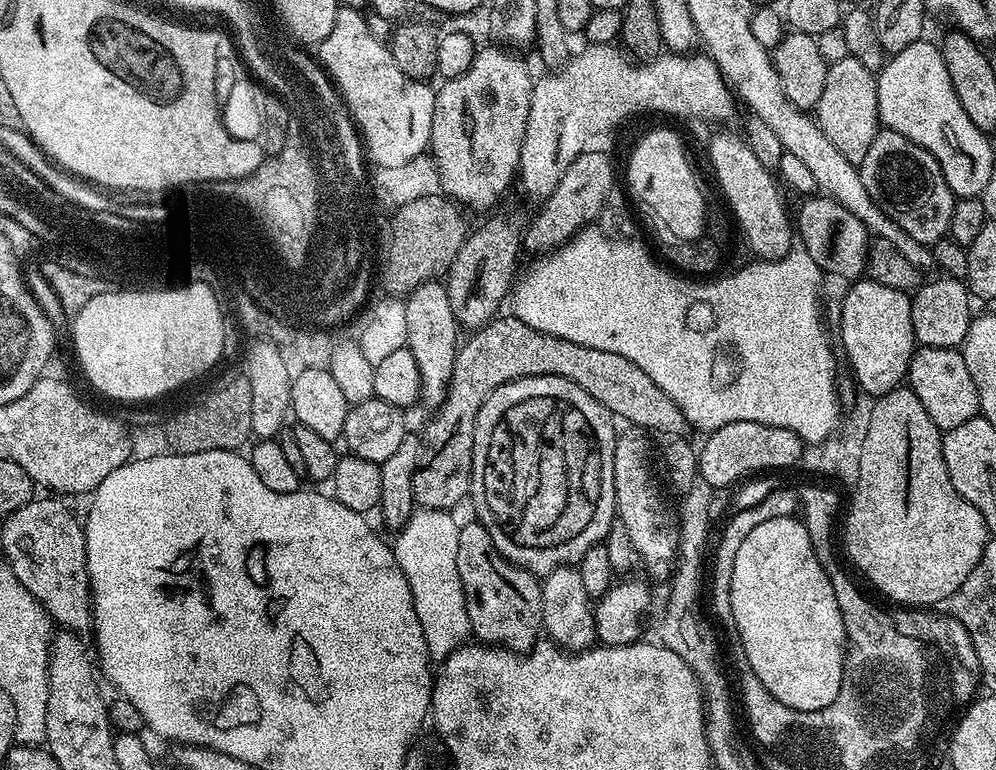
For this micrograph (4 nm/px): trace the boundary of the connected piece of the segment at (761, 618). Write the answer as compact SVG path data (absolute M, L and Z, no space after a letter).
M796 516L770 518L762 526L754 526L734 557L734 570L730 582L730 610L736 623L735 635L740 636L747 667L758 674L758 682L782 702L782 706L796 711L822 710L838 698L844 677L846 641L842 610L834 598L834 586L818 562L818 554L810 542L803 519Z

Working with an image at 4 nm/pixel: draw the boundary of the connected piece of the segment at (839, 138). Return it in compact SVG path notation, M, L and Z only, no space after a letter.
M847 56L842 62L828 66L826 86L822 86L822 98L814 109L814 119L823 134L834 142L834 147L843 154L847 162L859 165L870 151L877 132L881 131L880 111L878 110L877 73L866 70L858 58Z

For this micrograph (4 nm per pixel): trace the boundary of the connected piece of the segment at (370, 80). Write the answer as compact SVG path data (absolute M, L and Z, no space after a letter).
M337 7L334 27L318 45L318 52L320 52L318 60L324 71L331 77L343 104L355 121L362 137L363 147L366 149L367 159L376 166L402 166L416 157L423 157L432 143L436 92L431 88L431 83L415 80L402 74L402 70L398 70L398 62L394 62L391 47L370 34L364 17L365 13L361 9Z

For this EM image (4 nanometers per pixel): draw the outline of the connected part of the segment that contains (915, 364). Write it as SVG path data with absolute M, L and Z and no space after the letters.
M917 347L906 380L912 392L918 394L918 402L926 406L926 414L930 414L941 430L962 426L962 422L974 418L980 411L978 390L974 386L974 378L970 378L970 370L966 370L963 351L955 348Z

